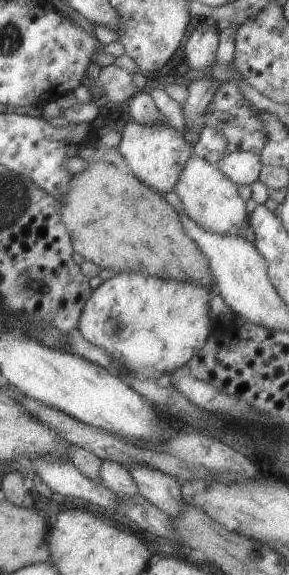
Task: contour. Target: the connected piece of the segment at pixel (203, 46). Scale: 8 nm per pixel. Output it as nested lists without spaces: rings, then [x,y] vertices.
[[[214,23],[192,27],[188,43],[184,45],[186,63],[193,70],[205,70],[214,66],[219,45],[218,29]]]

